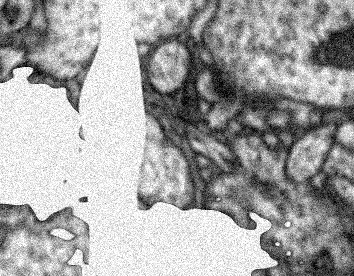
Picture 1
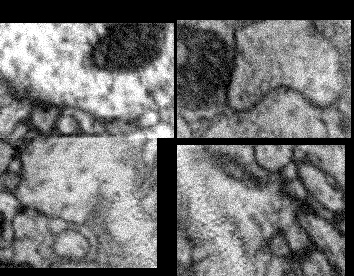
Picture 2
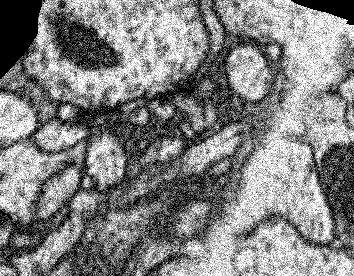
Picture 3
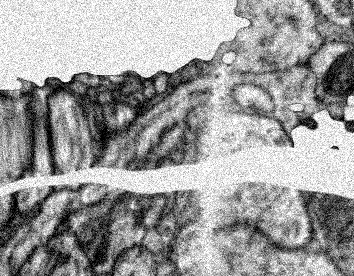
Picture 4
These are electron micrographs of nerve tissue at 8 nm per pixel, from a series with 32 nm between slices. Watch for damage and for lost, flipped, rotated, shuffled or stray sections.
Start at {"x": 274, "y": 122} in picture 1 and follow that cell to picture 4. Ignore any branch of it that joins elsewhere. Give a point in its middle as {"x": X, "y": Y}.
{"x": 89, "y": 80}

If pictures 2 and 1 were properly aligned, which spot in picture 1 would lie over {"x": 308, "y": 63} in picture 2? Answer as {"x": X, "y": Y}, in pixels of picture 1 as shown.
{"x": 159, "y": 169}

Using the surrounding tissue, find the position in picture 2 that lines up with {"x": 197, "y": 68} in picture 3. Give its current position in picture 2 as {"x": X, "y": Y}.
{"x": 3, "y": 74}

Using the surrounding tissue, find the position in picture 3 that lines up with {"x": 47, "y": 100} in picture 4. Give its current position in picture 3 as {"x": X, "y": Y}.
{"x": 86, "y": 152}

